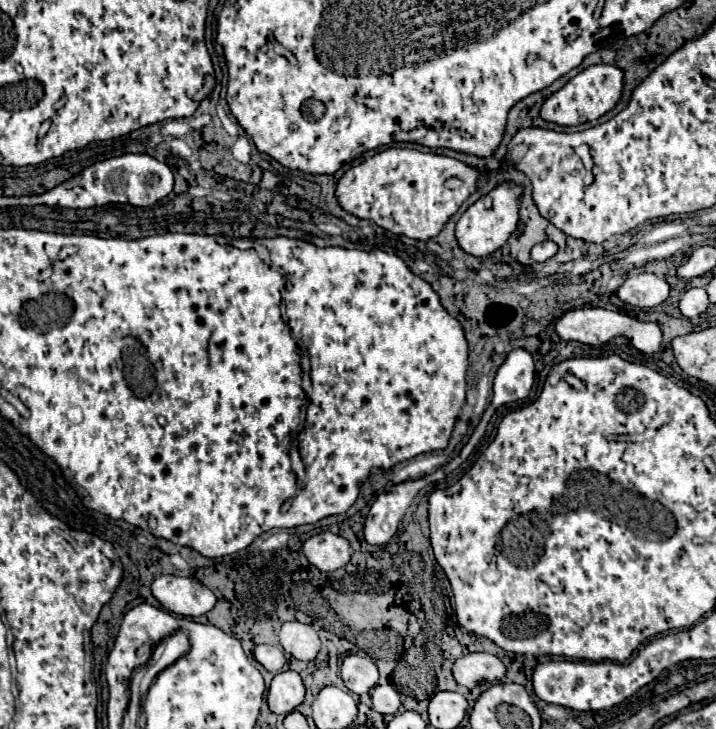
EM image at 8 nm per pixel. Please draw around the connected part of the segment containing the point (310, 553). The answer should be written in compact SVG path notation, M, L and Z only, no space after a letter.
M330 531L312 535L302 545L302 551L310 565L314 565L320 571L336 571L350 561L350 543L344 537L334 535Z

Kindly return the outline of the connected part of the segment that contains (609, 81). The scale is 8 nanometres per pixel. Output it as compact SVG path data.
M592 65L578 73L574 79L570 79L560 91L556 91L552 97L546 99L542 105L542 119L558 125L580 125L586 121L594 121L616 107L616 103L622 99L622 87L624 87L624 71L614 65Z

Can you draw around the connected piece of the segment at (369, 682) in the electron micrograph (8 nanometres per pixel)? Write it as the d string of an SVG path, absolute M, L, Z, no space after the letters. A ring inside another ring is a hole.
M348 655L340 667L342 681L352 693L368 693L378 681L378 667L370 657Z

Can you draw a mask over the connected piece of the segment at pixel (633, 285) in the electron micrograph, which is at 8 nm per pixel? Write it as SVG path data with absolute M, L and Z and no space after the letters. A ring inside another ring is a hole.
M654 273L632 275L618 289L618 297L624 303L630 303L630 305L642 307L642 309L652 309L652 307L664 303L668 299L668 295L670 295L668 281Z

